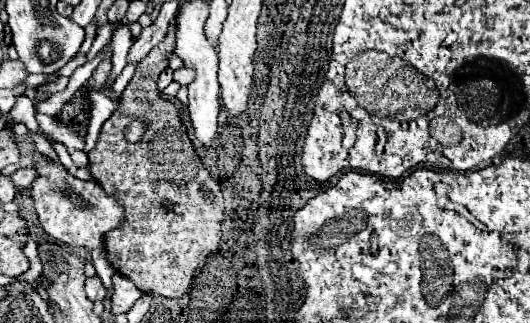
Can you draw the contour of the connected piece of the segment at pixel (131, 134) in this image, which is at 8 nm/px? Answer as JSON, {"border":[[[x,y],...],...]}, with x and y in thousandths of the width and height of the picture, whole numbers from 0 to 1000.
{"border":[[[258,365],[258,372],[251,372],[251,384],[243,384],[243,396],[236,396],[236,427],[243,440],[258,440],[258,433],[266,433],[274,396],[277,396],[277,372]]]}

